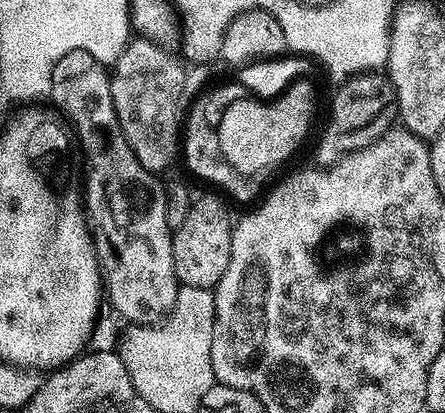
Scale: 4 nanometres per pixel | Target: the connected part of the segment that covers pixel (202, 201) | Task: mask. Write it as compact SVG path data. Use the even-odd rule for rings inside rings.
M197 195L186 214L186 222L182 222L182 226L178 226L173 231L174 270L176 279L181 285L215 289L222 274L226 274L226 266L230 266L234 216L228 213L227 206L219 200L221 197L216 196Z

